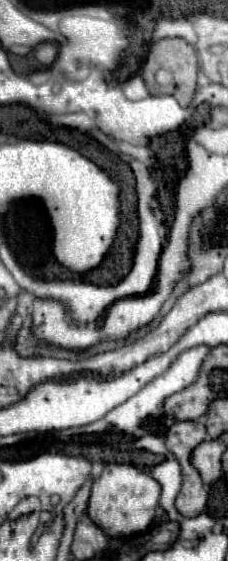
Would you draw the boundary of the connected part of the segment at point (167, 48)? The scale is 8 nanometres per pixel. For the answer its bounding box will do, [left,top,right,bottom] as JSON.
[143,39,199,107]

